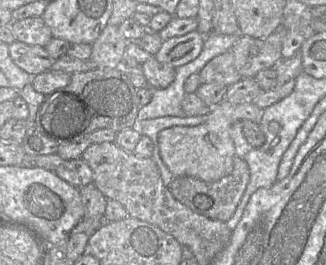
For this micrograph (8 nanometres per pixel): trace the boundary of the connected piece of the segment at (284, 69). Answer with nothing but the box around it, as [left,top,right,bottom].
[253,51,303,109]

